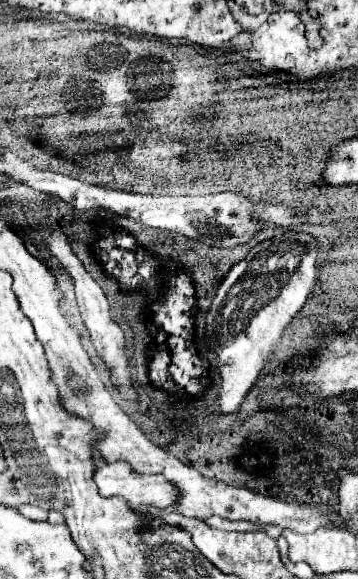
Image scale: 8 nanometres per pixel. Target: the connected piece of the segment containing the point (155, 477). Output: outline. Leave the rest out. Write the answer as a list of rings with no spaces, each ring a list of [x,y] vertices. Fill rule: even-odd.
[[[123,462],[105,464],[95,470],[95,482],[103,496],[123,496],[131,502],[131,508],[143,506],[175,508],[181,492],[175,484],[167,482],[161,474],[139,474]]]

